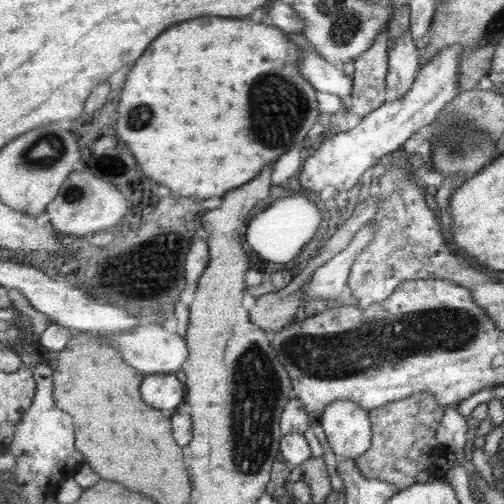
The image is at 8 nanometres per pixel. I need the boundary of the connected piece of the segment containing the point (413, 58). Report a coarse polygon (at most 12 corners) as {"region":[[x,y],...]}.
{"region":[[410,28],[390,50],[388,88],[403,98],[422,67]]}

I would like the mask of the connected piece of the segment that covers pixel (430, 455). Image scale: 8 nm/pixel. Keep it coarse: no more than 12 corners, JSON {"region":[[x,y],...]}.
{"region":[[423,391],[370,410],[374,438],[354,461],[399,491],[437,475],[446,415]]}

